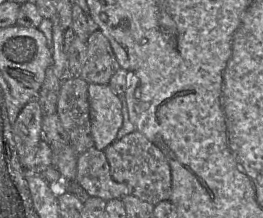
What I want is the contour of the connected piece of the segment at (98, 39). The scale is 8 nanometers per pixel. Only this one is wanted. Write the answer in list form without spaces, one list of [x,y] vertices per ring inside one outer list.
[[[97,30],[88,36],[87,58],[80,77],[88,84],[108,85],[120,65],[113,48],[102,33]]]

